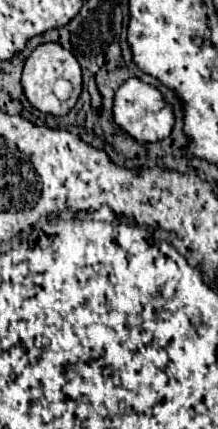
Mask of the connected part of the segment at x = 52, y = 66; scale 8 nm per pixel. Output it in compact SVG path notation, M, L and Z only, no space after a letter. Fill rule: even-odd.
M45 43L45 45L39 45L25 61L25 67L23 67L23 77L21 77L21 85L23 85L23 93L27 97L27 101L39 109L41 113L47 113L47 115L55 115L55 117L63 117L67 115L77 99L79 99L79 93L81 93L81 67L77 63L77 59L65 51L61 45L57 43ZM57 79L67 79L71 85L73 85L73 97L69 101L59 101L53 93L53 85Z

